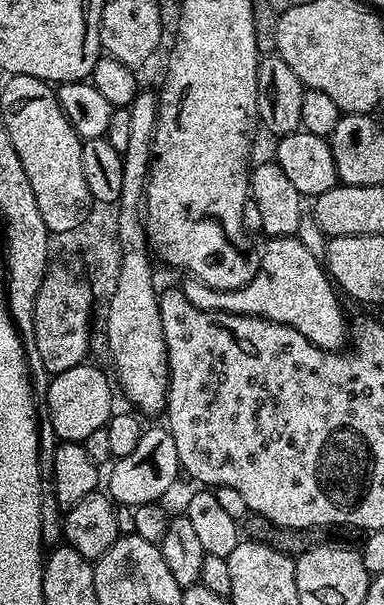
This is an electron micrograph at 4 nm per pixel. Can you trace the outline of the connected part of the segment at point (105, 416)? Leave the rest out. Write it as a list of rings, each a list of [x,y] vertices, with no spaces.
[[[83,364],[81,366],[73,366],[72,368],[68,368],[64,372],[60,372],[59,374],[53,375],[50,379],[50,387],[48,388],[47,392],[47,400],[46,400],[46,406],[48,408],[48,416],[50,417],[50,420],[52,422],[52,427],[55,428],[55,436],[63,441],[63,442],[81,442],[85,443],[86,438],[88,436],[92,436],[92,432],[96,432],[97,430],[103,429],[105,427],[106,423],[110,421],[111,414],[115,413],[116,406],[114,406],[114,394],[112,391],[110,391],[110,382],[111,379],[108,377],[106,379],[106,374],[102,370],[97,370],[96,367],[90,366],[91,364]]]

